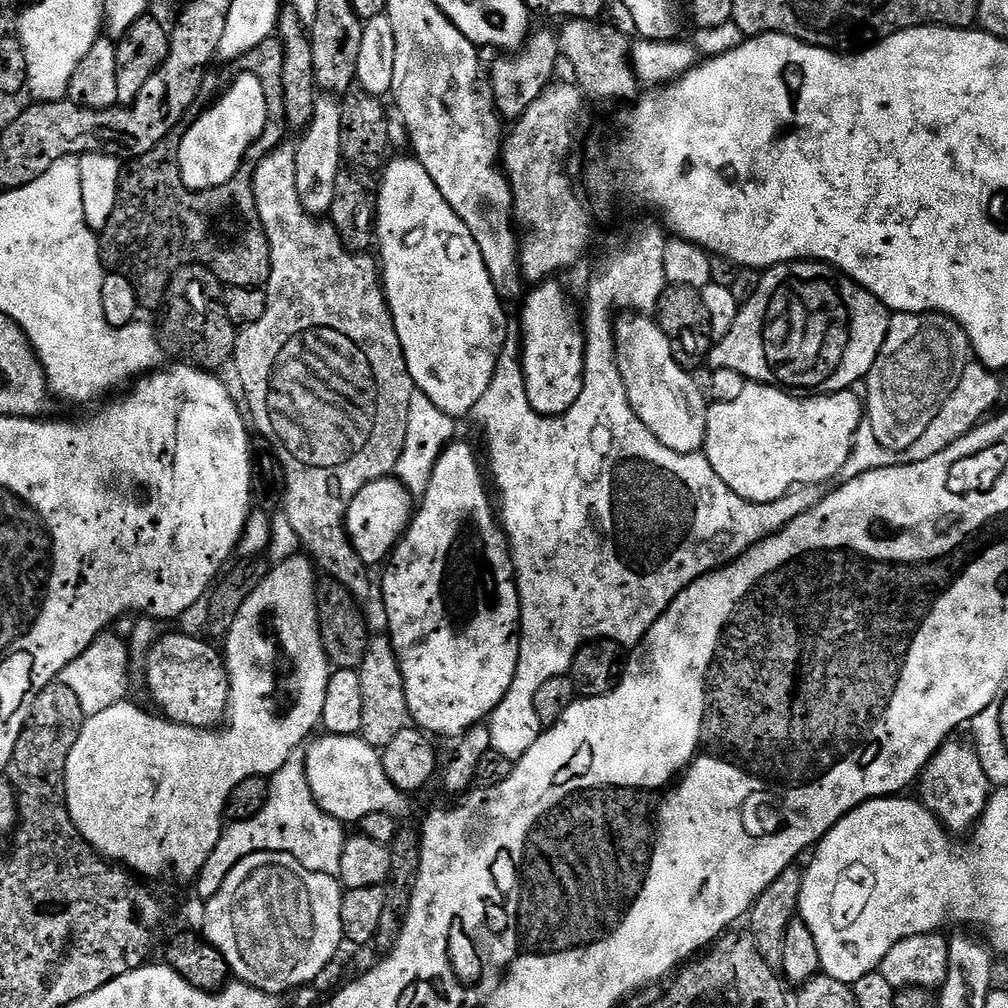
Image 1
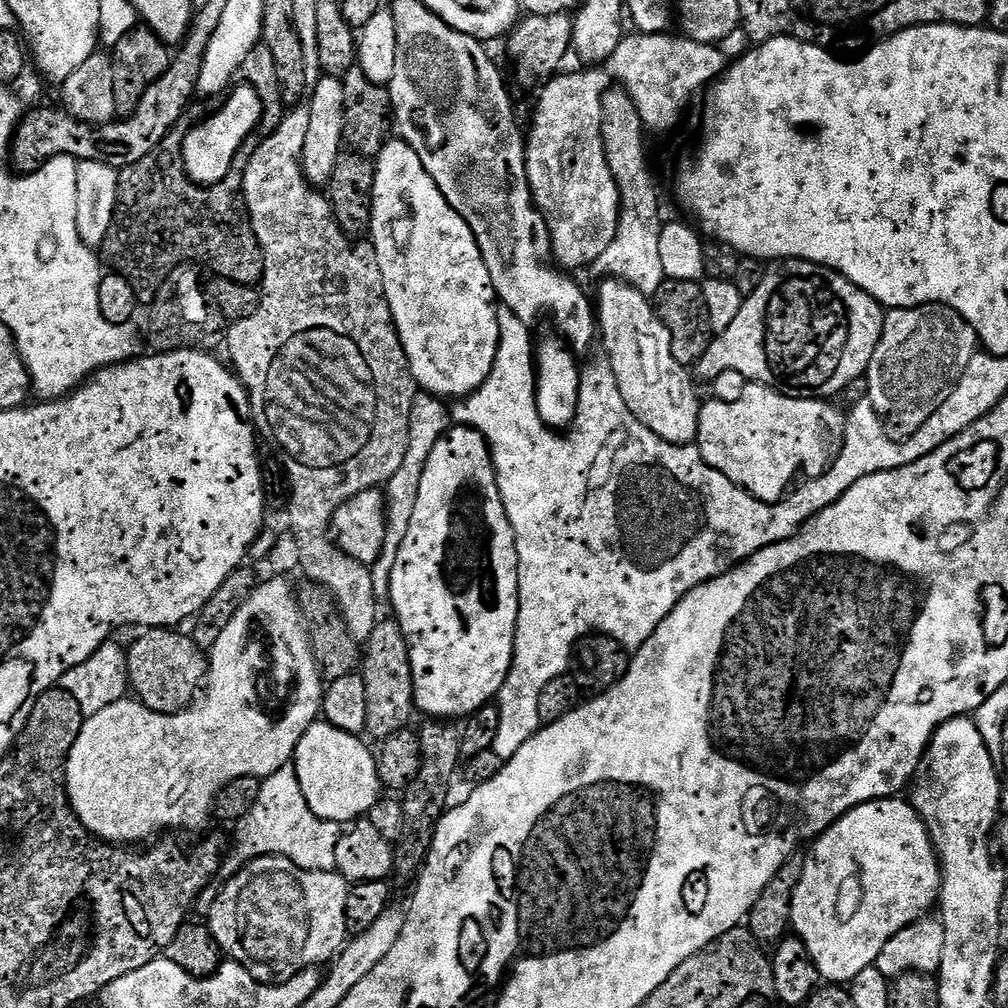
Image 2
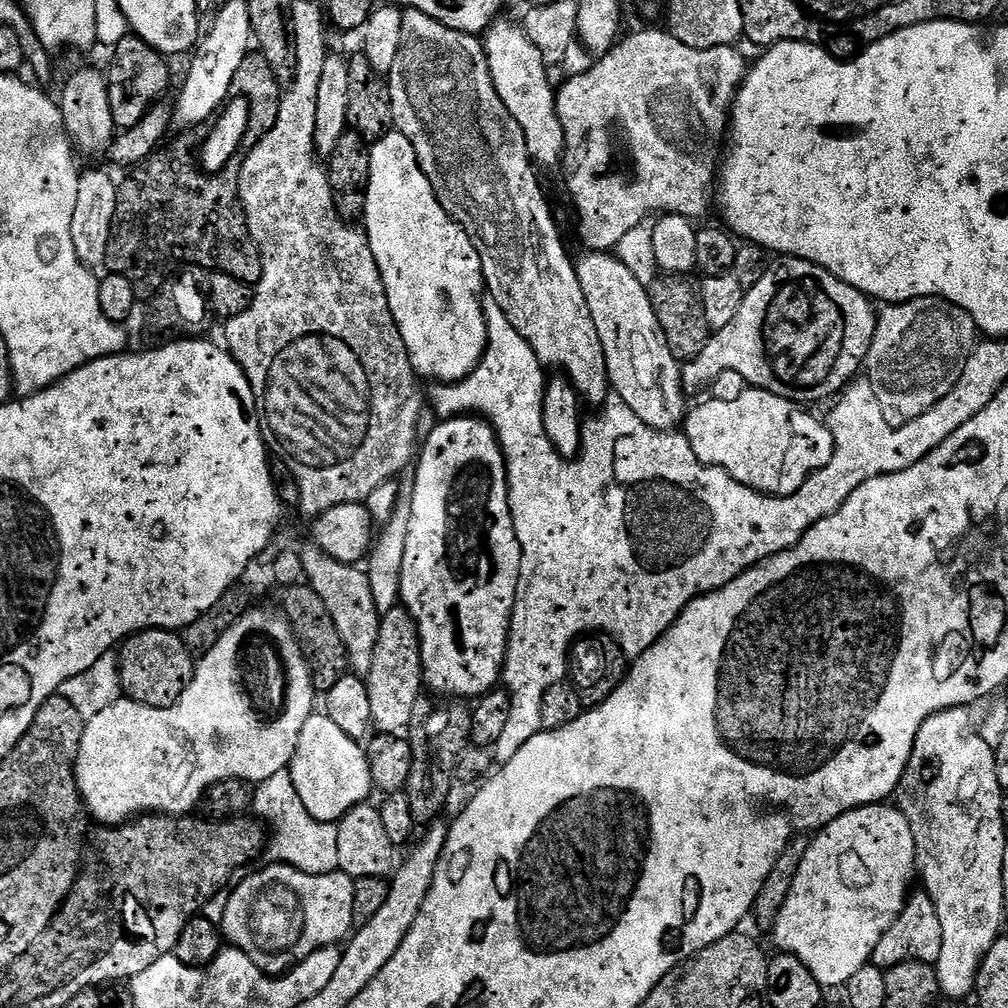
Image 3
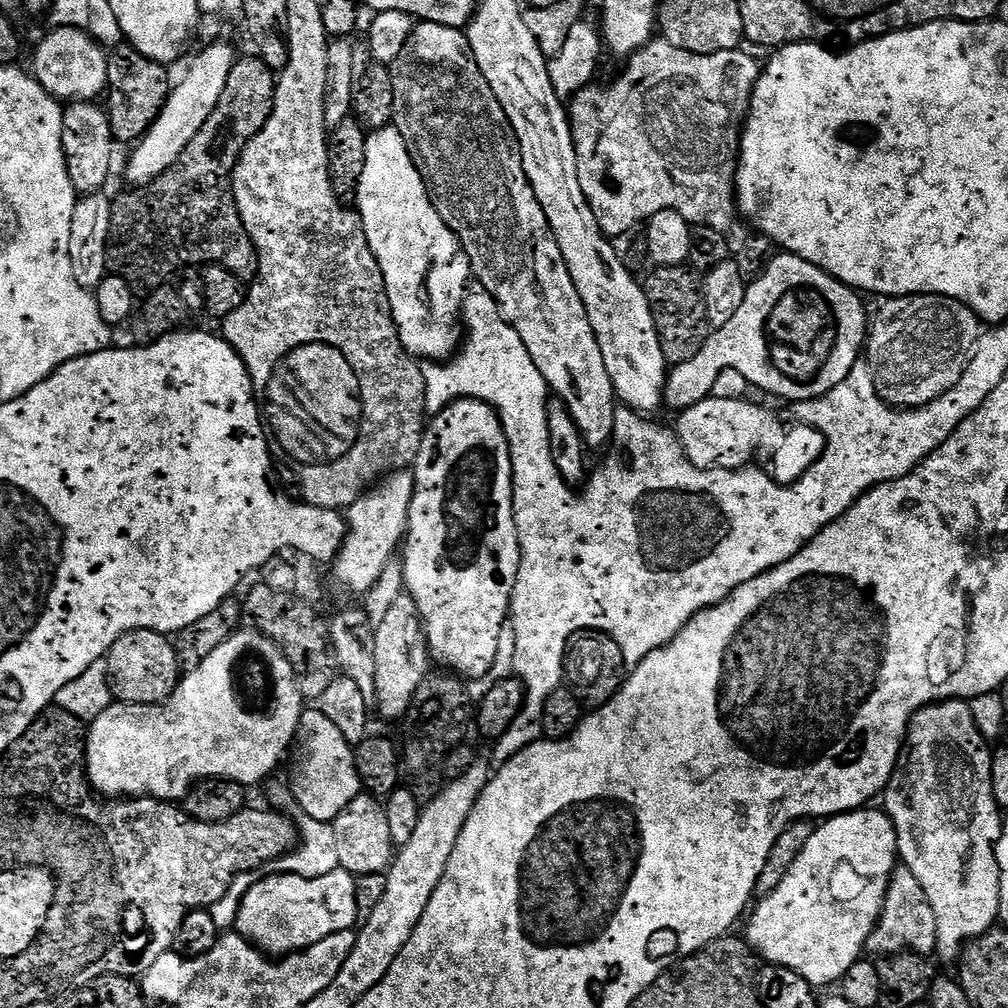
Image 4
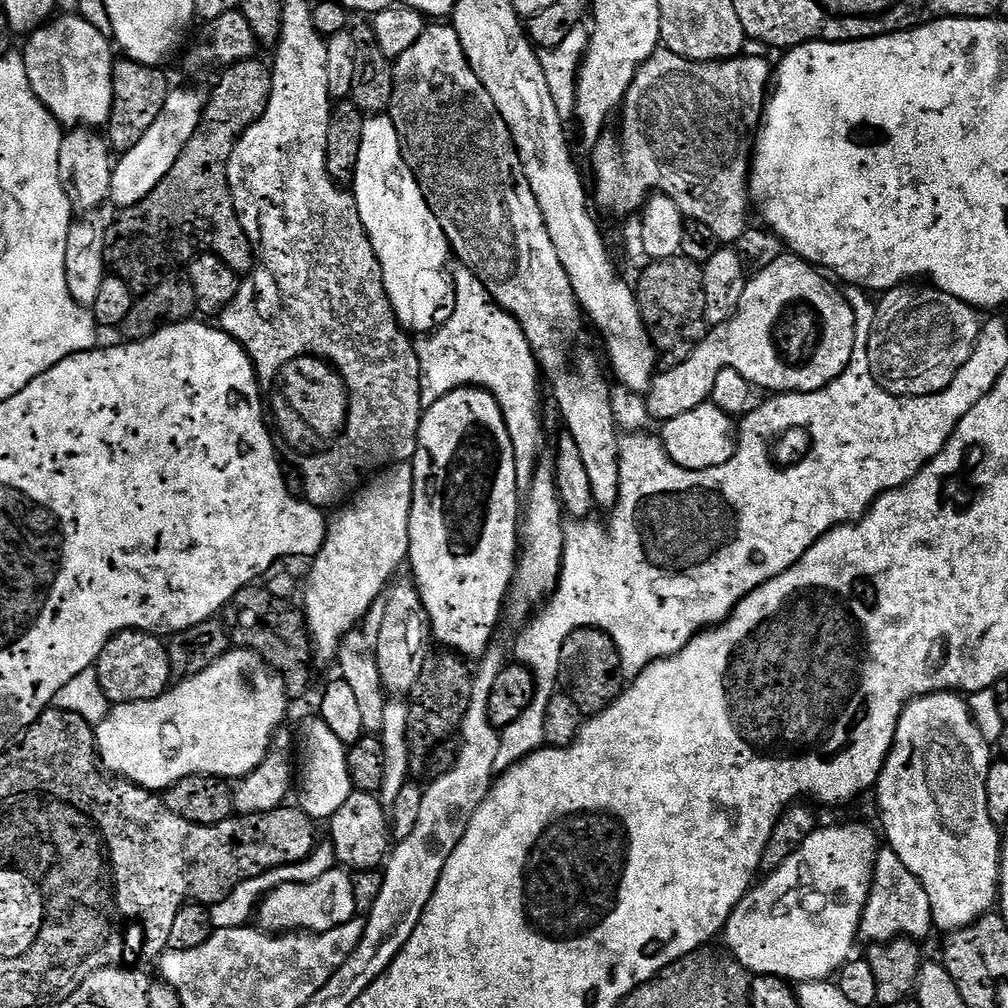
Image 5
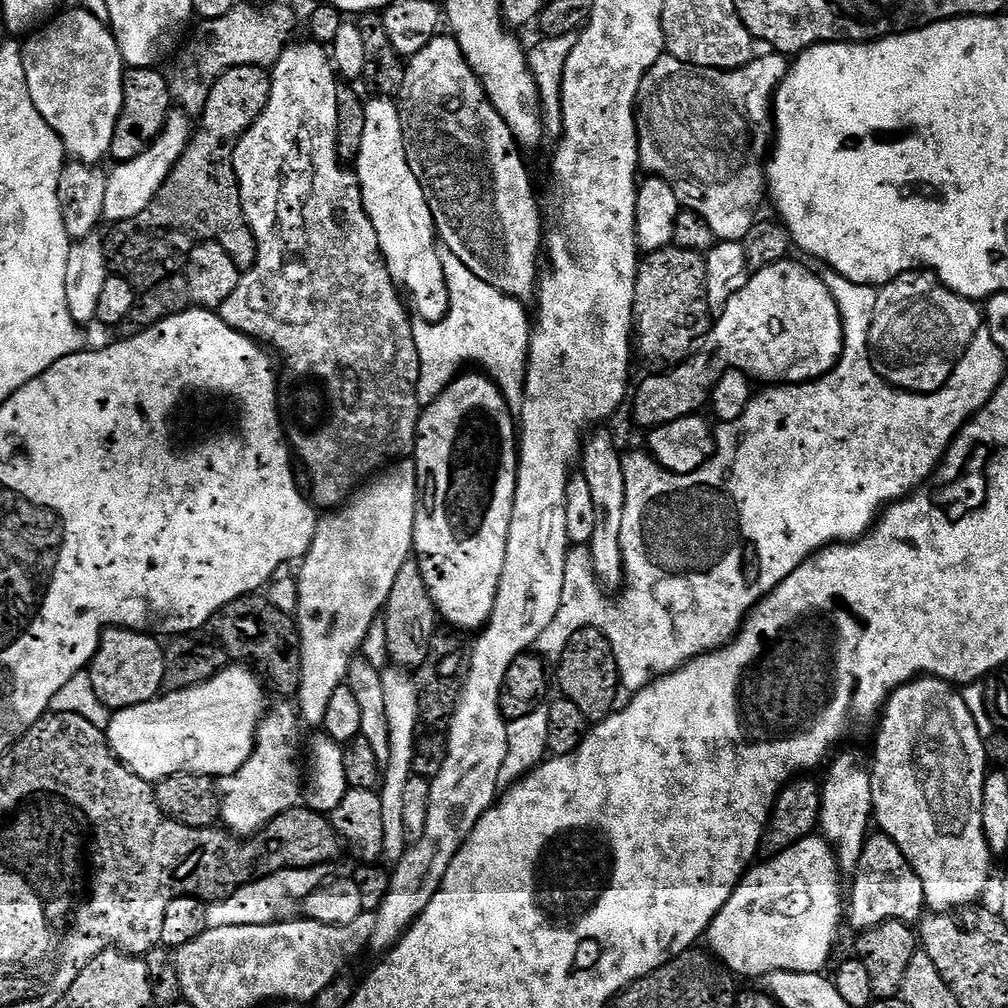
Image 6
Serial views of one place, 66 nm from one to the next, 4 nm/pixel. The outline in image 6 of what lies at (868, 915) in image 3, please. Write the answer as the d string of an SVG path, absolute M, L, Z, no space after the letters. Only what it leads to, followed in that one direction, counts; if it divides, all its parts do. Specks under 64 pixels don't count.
M819 835L807 836L782 854L765 859L765 864L753 866L745 872L736 889L730 894L726 906L718 912L706 933L706 944L729 972L737 977L760 976L767 978L772 972L823 973L836 939L840 936L840 923L846 920L846 888L840 885L842 869L836 861L831 844Z

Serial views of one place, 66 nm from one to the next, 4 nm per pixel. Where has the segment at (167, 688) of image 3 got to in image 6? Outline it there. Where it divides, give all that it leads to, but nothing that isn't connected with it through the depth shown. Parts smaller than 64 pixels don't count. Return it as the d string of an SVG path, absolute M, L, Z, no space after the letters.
M109 627L101 635L86 671L94 682L94 694L109 710L119 710L150 702L161 695L166 674L164 648L155 635L144 630L121 630Z

